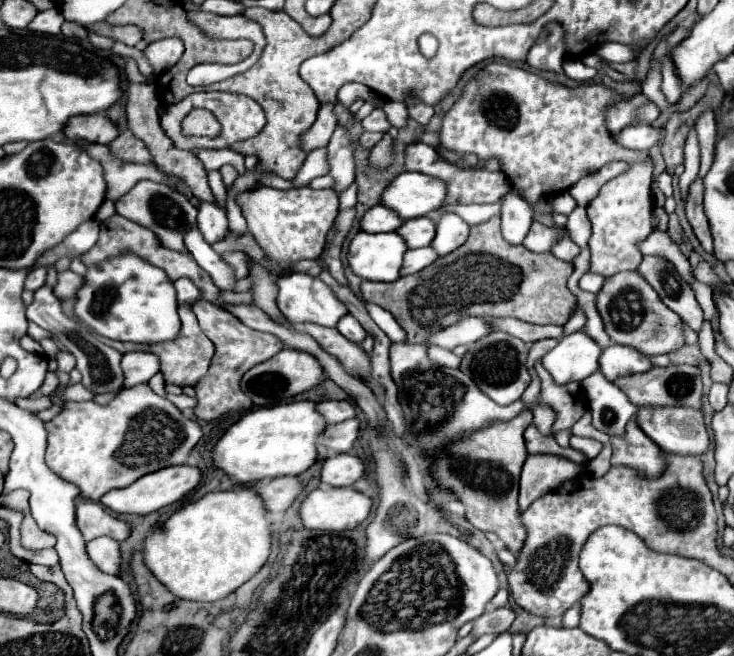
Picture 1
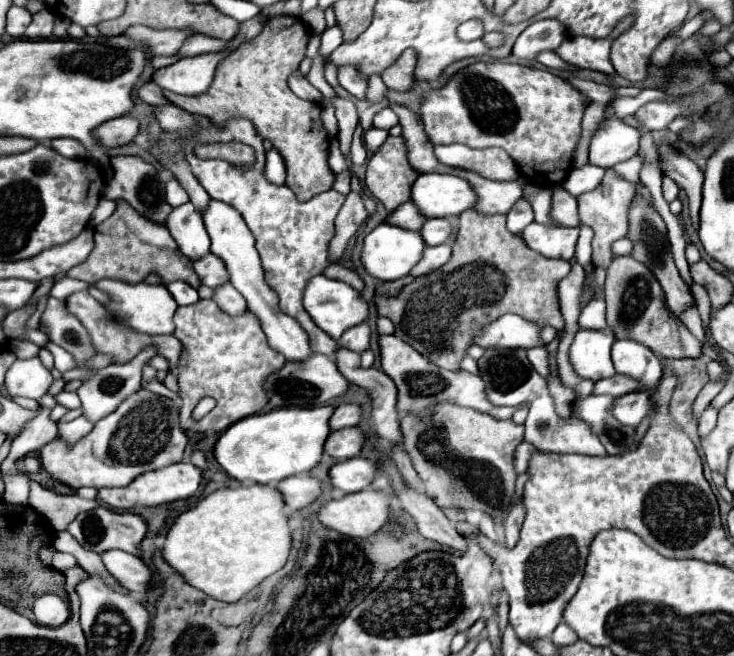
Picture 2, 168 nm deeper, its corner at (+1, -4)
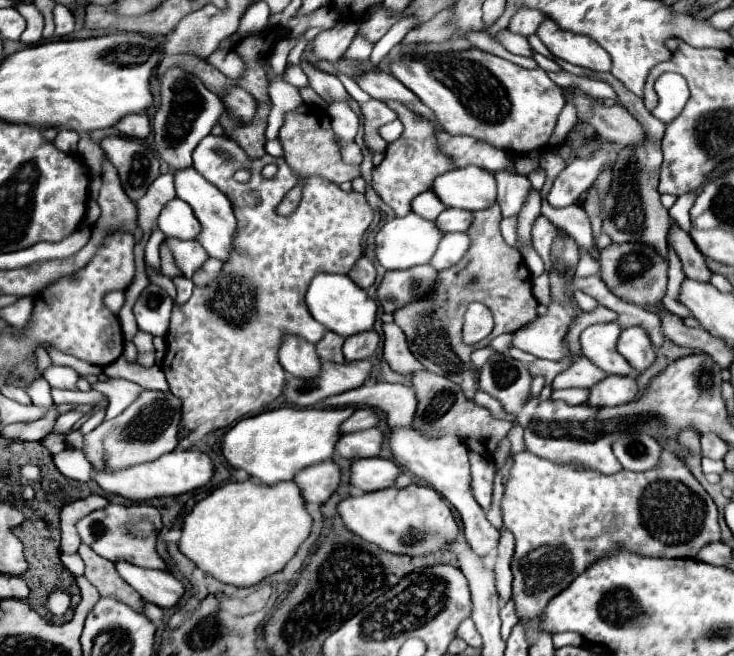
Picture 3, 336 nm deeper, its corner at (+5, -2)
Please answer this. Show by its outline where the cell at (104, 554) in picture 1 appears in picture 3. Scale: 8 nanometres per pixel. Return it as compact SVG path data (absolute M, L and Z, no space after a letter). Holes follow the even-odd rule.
M125 559L115 561L115 569L147 603L155 603L157 607L173 607L183 595L183 585L167 571L137 567Z

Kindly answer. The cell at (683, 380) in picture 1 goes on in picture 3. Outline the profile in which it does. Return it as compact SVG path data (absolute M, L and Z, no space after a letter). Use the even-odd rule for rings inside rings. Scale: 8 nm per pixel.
M585 357L577 359L567 371L559 373L553 379L553 389L565 389L565 387L583 387L583 389L591 389L593 385L597 385L599 381L603 381L605 377L609 377L605 371L597 369L591 361L585 361Z

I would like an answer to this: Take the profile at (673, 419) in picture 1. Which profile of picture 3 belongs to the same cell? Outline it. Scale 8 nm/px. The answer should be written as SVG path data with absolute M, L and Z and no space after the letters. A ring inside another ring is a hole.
M609 375L601 385L589 391L591 407L621 407L635 401L639 395L639 385L631 375Z

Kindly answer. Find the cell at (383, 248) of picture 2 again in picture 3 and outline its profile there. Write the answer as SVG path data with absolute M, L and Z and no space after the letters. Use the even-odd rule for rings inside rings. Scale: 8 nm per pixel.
M409 213L405 217L395 217L393 221L385 223L377 235L375 235L375 257L387 271L401 271L411 269L415 265L423 265L433 257L437 249L437 241L441 239L441 231L433 225L433 221L425 221L423 217L417 217L415 213Z

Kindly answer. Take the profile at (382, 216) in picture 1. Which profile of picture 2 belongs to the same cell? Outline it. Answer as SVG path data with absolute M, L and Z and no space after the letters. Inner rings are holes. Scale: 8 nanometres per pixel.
M413 201L403 203L395 213L391 213L391 215L387 217L387 223L397 225L397 227L409 227L409 229L413 229L413 231L421 229L425 221L427 221L427 217L421 215L421 211L417 209L417 205L415 205Z

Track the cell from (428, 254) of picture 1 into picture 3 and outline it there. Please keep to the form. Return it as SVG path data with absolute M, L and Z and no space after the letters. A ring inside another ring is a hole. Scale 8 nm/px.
M447 233L441 239L429 265L435 267L437 271L447 269L449 265L455 265L465 255L465 249L469 249L469 239L465 237L465 233Z

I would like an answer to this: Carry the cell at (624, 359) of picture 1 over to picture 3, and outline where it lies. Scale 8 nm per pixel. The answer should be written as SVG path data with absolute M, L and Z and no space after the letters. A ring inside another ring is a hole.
M641 327L623 329L617 341L617 351L629 361L635 373L643 373L655 363L655 351Z

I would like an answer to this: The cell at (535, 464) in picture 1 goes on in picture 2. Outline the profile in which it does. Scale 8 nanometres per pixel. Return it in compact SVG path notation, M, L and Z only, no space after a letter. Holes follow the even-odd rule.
M521 501L511 509L511 513L507 515L507 519L503 521L503 527L505 527L505 547L507 549L513 549L517 539L519 539L519 527L523 523L523 515L525 515L525 509L521 505Z

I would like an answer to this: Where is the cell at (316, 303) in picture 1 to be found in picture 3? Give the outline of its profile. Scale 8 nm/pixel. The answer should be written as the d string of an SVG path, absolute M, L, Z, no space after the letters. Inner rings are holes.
M329 273L315 275L307 289L307 307L315 321L319 321L325 329L343 337L373 329L377 315L377 303L369 299L367 293L361 287L357 287L347 275L329 275Z

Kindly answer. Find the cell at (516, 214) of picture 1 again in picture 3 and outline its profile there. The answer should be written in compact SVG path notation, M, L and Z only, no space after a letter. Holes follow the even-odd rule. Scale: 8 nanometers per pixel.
M501 171L495 175L497 179L497 203L501 207L503 217L517 217L529 197L531 181L517 173Z

